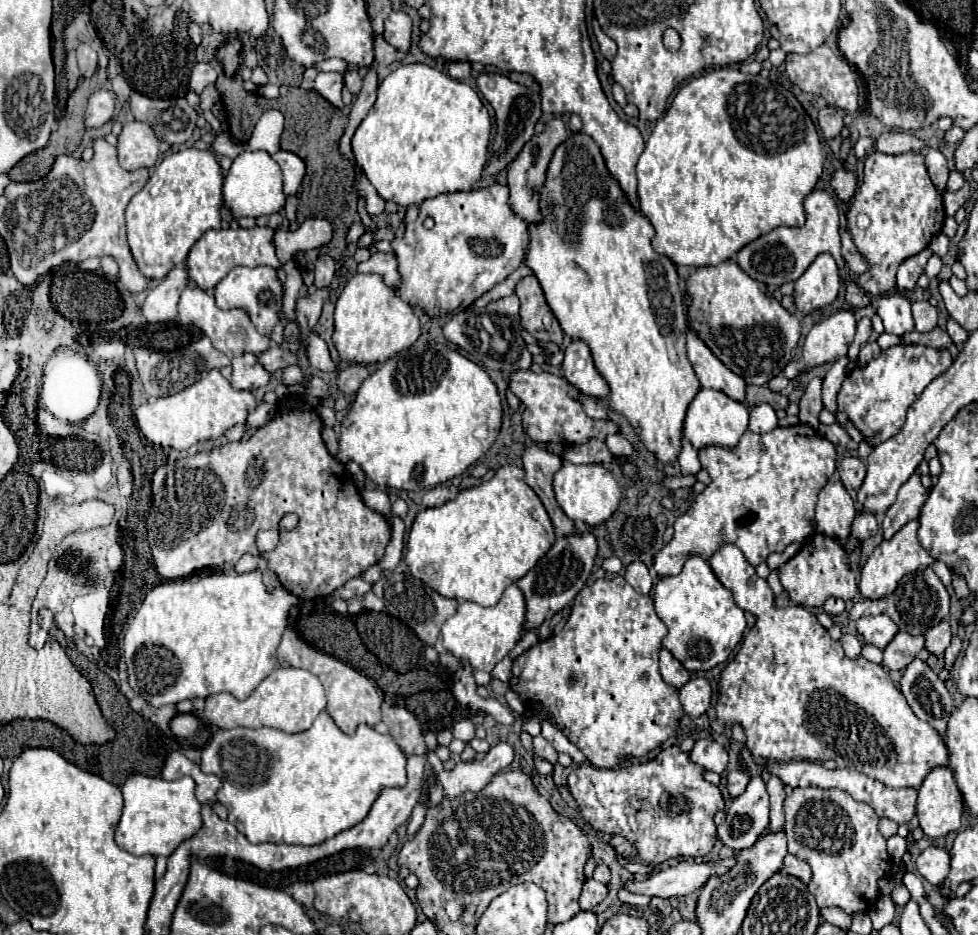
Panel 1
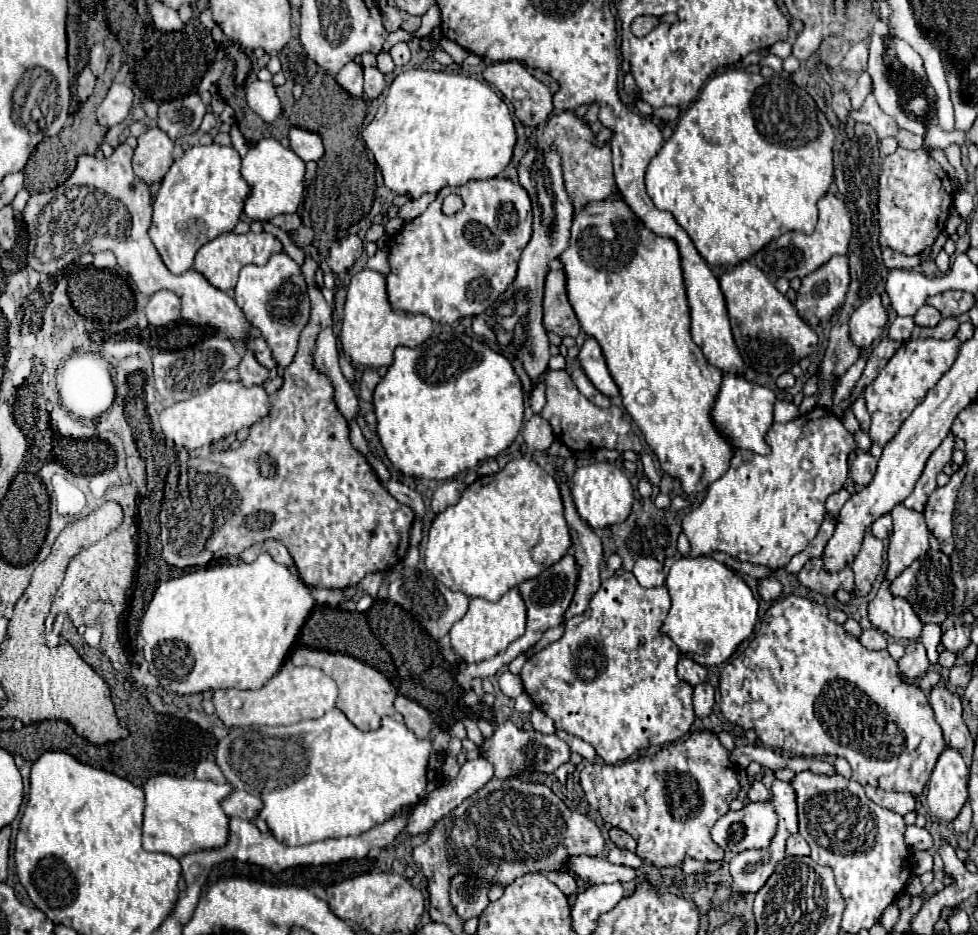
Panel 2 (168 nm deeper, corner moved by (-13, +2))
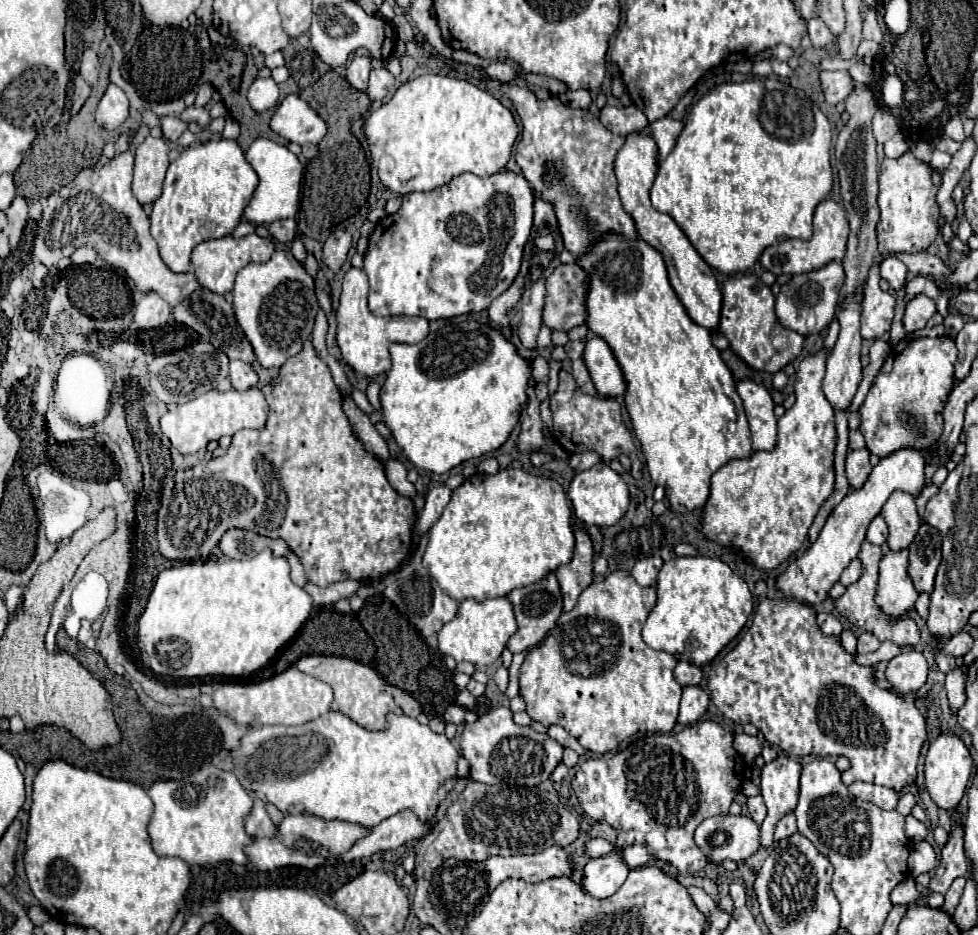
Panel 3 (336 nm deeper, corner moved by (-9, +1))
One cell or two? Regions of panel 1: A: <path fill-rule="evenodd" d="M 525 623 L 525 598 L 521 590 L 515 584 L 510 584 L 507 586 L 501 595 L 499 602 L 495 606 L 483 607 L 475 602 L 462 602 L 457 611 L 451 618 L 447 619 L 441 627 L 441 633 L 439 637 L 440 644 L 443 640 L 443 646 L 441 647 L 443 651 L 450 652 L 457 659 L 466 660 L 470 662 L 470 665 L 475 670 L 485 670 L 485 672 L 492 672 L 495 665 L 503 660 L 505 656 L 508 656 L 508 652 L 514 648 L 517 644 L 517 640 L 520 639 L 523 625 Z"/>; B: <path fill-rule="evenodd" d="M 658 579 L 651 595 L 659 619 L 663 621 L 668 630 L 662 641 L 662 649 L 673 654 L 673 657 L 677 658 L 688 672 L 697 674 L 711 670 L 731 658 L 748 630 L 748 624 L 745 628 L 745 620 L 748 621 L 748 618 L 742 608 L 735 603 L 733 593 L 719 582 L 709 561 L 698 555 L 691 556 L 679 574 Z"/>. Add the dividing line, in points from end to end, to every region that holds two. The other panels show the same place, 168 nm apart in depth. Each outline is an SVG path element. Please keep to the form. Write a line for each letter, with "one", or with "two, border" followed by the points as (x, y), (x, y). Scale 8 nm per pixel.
A: one
B: one

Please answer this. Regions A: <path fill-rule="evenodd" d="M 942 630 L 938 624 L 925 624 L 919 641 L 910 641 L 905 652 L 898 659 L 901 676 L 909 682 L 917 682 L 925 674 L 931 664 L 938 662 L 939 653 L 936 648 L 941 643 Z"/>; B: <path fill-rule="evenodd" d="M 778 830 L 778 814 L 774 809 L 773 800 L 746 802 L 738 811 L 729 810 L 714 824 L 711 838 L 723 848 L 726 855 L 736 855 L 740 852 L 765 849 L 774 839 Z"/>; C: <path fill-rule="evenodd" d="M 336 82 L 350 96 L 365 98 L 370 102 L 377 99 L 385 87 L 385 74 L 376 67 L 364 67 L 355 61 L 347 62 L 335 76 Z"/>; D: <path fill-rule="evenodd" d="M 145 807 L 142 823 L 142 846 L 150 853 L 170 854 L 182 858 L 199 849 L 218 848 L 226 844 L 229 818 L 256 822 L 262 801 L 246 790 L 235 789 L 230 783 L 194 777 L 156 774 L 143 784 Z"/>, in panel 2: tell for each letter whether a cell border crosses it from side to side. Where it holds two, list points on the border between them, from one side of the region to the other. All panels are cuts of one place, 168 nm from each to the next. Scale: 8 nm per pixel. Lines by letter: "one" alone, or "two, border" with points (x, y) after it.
A: two, border (918, 641), (925, 648), (926, 657), (930, 664)
B: one
C: two, border (363, 68), (362, 95), (364, 97)
D: two, border (233, 788), (219, 802), (221, 809), (229, 817)

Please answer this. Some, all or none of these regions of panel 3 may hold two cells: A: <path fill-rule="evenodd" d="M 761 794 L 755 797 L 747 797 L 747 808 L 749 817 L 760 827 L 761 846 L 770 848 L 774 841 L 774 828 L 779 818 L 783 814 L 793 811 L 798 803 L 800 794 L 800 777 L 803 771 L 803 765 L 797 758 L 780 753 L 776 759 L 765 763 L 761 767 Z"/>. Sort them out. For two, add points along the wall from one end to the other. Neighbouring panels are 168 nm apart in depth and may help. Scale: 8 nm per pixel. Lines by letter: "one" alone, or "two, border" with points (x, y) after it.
A: two, border (761, 794), (765, 803), (766, 813), (759, 826)

